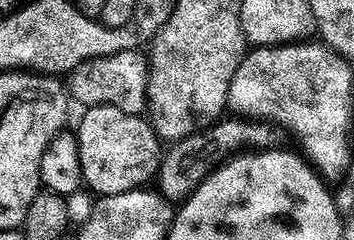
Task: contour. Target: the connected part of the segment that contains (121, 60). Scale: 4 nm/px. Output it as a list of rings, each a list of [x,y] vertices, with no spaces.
[[[141,50],[115,52],[110,58],[87,60],[67,75],[70,99],[81,108],[114,106],[128,114],[146,113],[149,105],[149,59]]]

